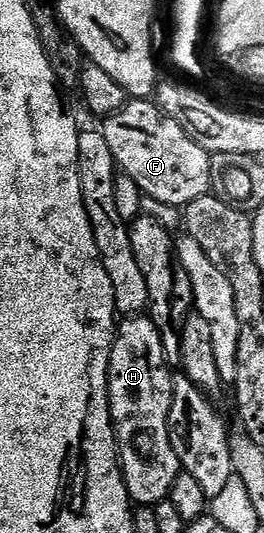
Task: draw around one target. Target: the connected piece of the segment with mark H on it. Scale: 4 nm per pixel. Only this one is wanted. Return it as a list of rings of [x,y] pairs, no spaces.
[[[142,313],[132,317],[125,317],[118,322],[113,337],[113,348],[111,349],[111,361],[109,362],[109,412],[113,418],[113,431],[117,435],[117,454],[121,460],[121,476],[129,490],[129,498],[137,505],[156,505],[166,502],[171,493],[171,485],[175,485],[175,477],[182,474],[181,462],[171,445],[169,436],[169,410],[173,404],[173,375],[170,364],[165,362],[165,350],[159,329],[153,323],[148,314]]]

